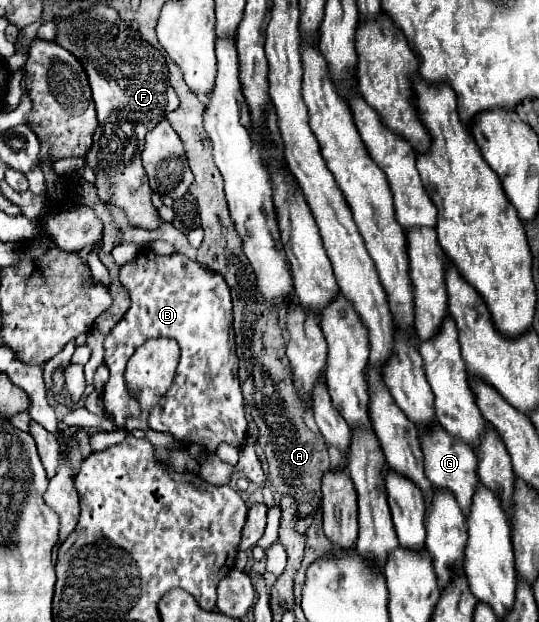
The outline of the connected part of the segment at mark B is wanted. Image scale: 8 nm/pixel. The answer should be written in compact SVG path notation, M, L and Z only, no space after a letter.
M142 251L134 263L128 263L120 267L120 283L130 291L132 305L124 313L124 317L116 323L116 327L106 335L104 341L104 363L110 369L110 379L104 385L102 401L104 411L110 415L110 419L124 427L126 417L134 411L134 403L130 395L126 393L124 385L124 367L130 359L130 355L152 337L168 337L178 341L180 345L180 363L176 367L176 377L172 381L172 387L168 393L160 399L154 409L150 409L148 415L148 427L160 433L172 435L182 445L200 445L208 453L214 453L220 443L228 443L234 447L240 447L246 439L248 431L248 419L244 413L244 397L238 381L238 355L234 349L234 333L232 333L232 299L230 289L222 277L216 273L210 273L200 263L188 259L182 253L176 255L158 255L154 251Z

